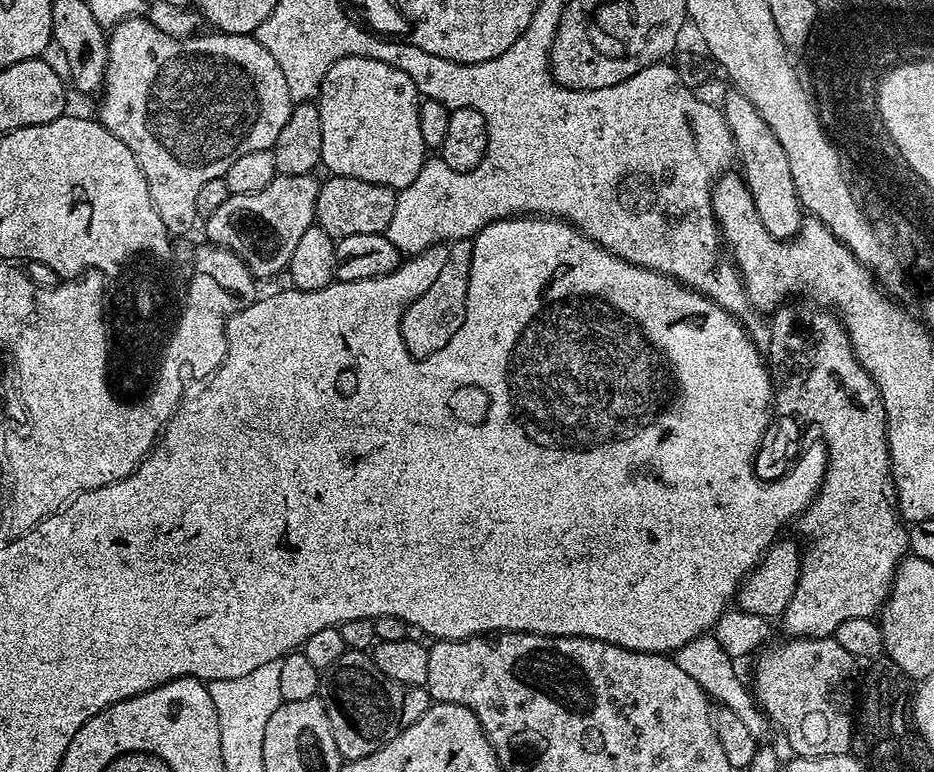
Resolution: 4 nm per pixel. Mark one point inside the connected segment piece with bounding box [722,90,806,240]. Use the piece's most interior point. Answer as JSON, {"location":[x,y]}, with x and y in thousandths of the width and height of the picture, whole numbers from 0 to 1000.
{"location":[820,222]}

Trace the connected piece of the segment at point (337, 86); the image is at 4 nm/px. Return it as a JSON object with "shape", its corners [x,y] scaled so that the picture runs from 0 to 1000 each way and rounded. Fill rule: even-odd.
{"shape":[[[372,73],[353,91],[349,91],[347,105],[343,108],[340,139],[345,153],[345,205],[344,214],[357,228],[388,231],[388,236],[400,236],[421,246],[439,241],[448,231],[456,206],[456,193],[452,184],[452,168],[448,165],[448,142],[452,126],[443,111],[439,96],[430,96],[413,80],[405,80],[391,73]]]}

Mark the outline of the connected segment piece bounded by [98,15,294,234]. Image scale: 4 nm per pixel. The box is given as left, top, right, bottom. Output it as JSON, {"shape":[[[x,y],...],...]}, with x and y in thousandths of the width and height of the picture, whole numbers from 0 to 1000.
{"shape":[[[153,19],[141,21],[119,38],[116,48],[116,84],[111,97],[111,113],[105,124],[107,128],[105,154],[110,166],[118,168],[118,174],[122,174],[122,179],[131,183],[143,199],[158,237],[165,272],[169,272],[169,282],[173,282],[178,298],[182,303],[201,301],[206,295],[206,289],[211,289],[212,285],[208,272],[208,262],[212,258],[212,245],[221,236],[225,236],[225,231],[240,229],[242,220],[246,220],[246,215],[251,215],[251,210],[255,210],[259,199],[268,199],[268,194],[291,192],[298,174],[302,174],[302,163],[306,163],[306,153],[310,153],[315,132],[310,127],[310,111],[306,111],[306,100],[303,98],[302,91],[298,91],[298,80],[293,80],[289,65],[278,58],[273,45],[256,47],[231,41],[226,44],[227,47],[197,47],[192,52],[191,48],[175,41],[169,32],[162,31],[161,27],[154,25]]]}

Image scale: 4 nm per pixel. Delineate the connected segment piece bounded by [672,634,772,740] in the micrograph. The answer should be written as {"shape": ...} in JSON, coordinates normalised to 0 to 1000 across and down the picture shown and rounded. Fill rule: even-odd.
{"shape":[[[755,821],[747,828],[740,829],[732,838],[721,846],[723,860],[734,869],[734,873],[752,889],[755,898],[772,916],[786,921],[791,931],[802,943],[803,951],[812,959],[818,959],[827,947],[825,934],[815,921],[804,892],[794,887],[786,865],[787,856],[775,845],[775,839],[768,832],[766,823]]]}

